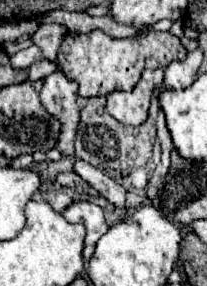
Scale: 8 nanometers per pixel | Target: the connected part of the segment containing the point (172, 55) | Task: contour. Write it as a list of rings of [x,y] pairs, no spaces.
[[[96,29],[90,33],[68,33],[60,45],[58,51],[58,67],[66,73],[68,79],[74,79],[80,89],[78,95],[82,97],[96,97],[96,95],[108,95],[112,91],[130,91],[144,69],[158,69],[158,67],[168,67],[172,61],[180,61],[186,57],[186,47],[180,43],[180,39],[172,33],[158,33],[158,31],[148,31],[146,35],[134,35],[126,39],[114,39],[106,35],[104,31]]]

